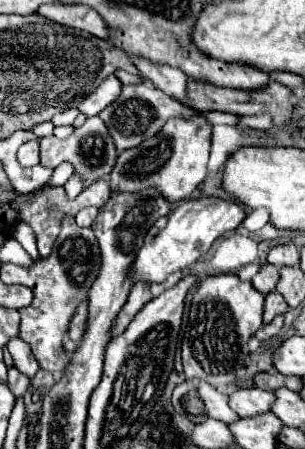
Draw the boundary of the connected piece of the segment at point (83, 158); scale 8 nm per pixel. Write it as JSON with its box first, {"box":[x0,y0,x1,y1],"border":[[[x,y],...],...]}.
{"box":[40,117,118,187],"border":[[[90,117],[86,119],[80,127],[74,129],[74,133],[66,139],[58,139],[54,135],[50,137],[42,137],[40,139],[40,165],[44,167],[50,167],[50,169],[56,169],[60,163],[68,161],[74,165],[74,173],[82,179],[84,187],[96,183],[98,179],[104,179],[108,181],[110,177],[110,171],[114,169],[116,165],[116,159],[118,159],[118,151],[116,151],[116,145],[114,145],[114,139],[110,137],[108,133],[108,127],[106,123],[100,119],[100,117]]]}

